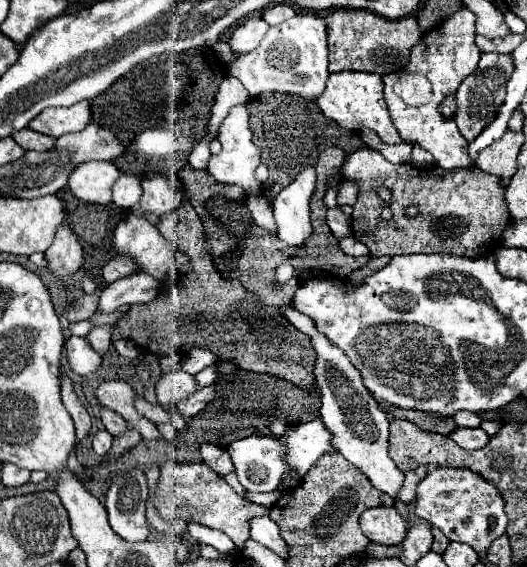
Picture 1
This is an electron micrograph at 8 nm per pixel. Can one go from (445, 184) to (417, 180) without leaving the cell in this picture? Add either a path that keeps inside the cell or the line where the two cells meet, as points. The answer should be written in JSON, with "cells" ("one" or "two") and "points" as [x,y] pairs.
{"cells":"one","points":[[431,182]]}

